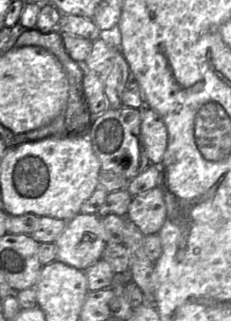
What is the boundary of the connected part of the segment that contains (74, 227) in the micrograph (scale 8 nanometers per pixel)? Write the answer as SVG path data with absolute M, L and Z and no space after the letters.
M77 214L67 221L54 243L56 260L86 270L102 258L106 246L101 218L97 214Z

